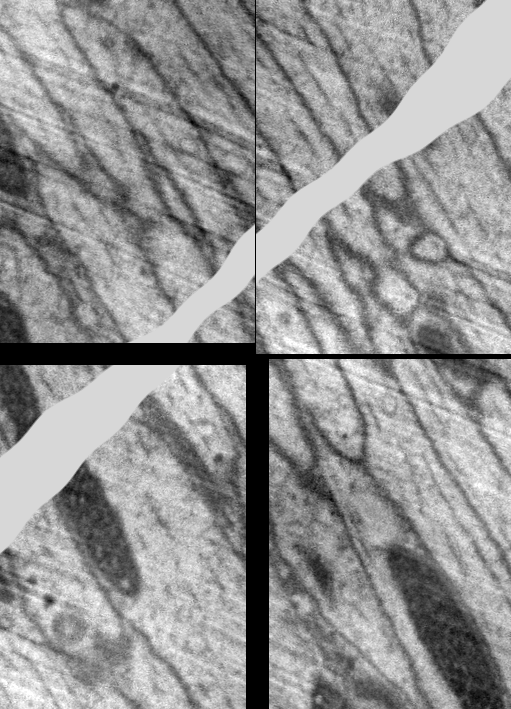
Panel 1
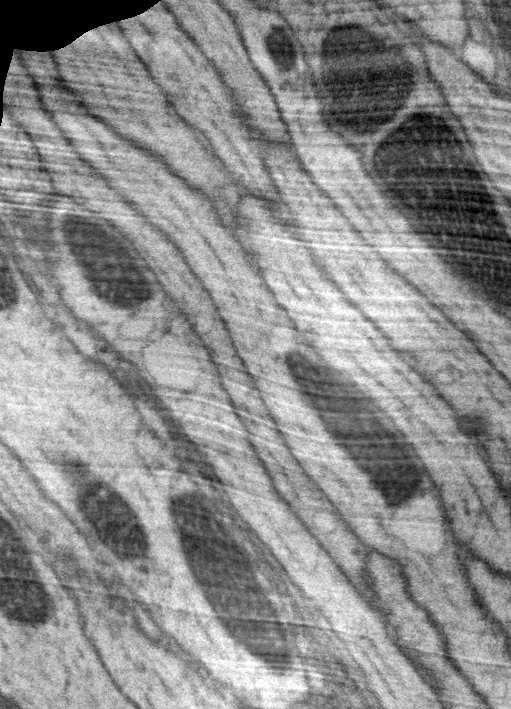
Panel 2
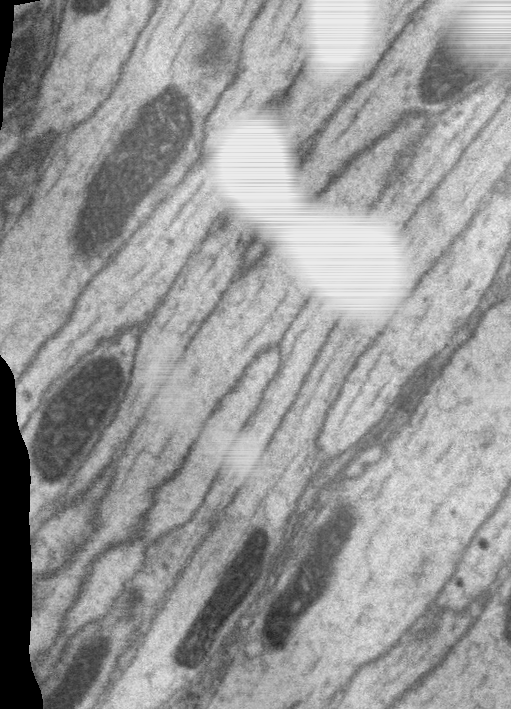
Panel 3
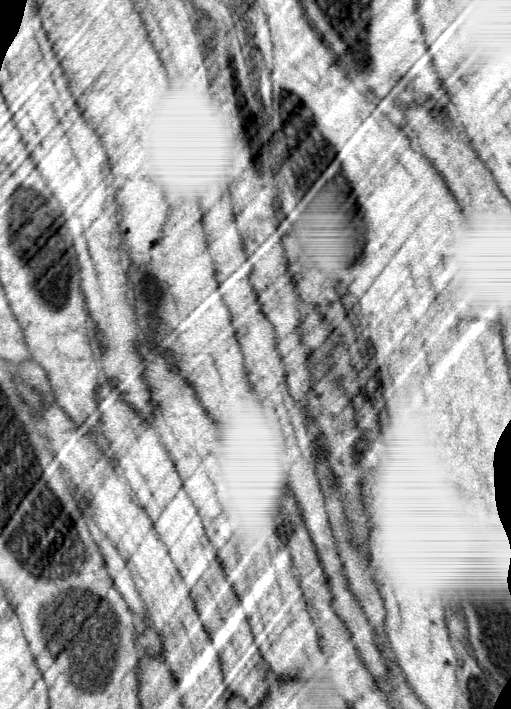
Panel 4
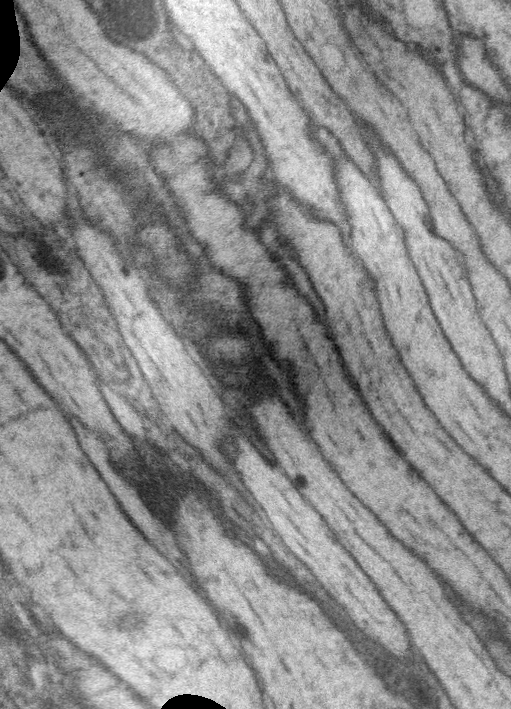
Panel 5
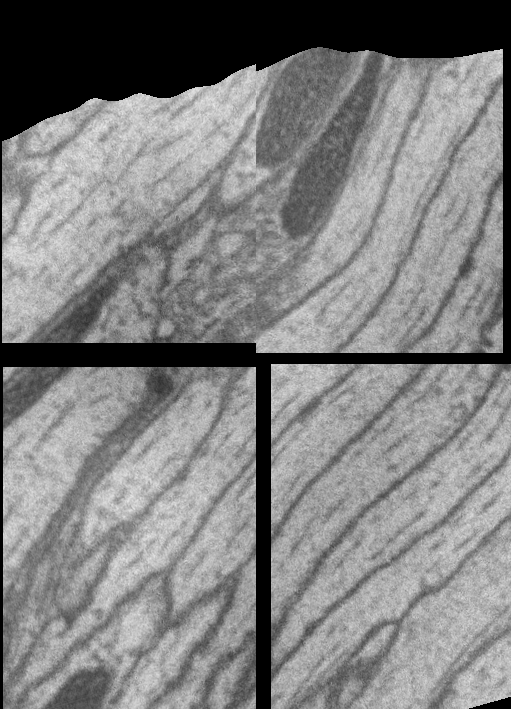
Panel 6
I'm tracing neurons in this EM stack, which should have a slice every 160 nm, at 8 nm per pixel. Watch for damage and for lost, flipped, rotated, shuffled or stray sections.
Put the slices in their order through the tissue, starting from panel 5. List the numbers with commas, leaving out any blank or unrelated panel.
5, 6, 1, 3, 4, 2

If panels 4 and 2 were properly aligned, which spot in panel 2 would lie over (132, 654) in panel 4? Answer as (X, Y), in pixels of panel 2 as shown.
(311, 88)

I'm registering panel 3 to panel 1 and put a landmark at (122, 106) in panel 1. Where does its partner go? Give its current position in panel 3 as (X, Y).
(396, 204)

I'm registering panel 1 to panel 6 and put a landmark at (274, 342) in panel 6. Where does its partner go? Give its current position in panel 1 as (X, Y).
(154, 270)

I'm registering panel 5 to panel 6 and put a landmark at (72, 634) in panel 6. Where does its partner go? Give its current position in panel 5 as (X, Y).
(412, 597)

